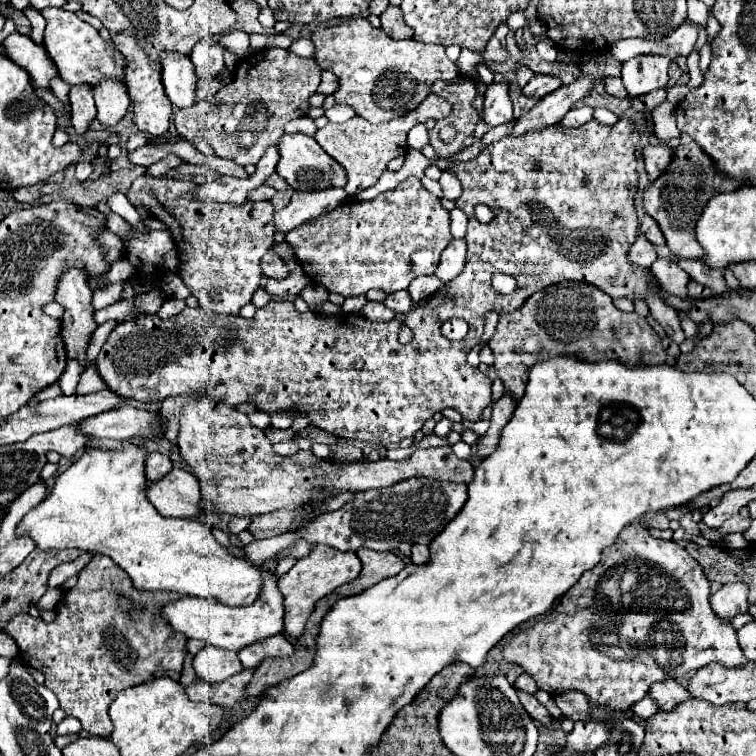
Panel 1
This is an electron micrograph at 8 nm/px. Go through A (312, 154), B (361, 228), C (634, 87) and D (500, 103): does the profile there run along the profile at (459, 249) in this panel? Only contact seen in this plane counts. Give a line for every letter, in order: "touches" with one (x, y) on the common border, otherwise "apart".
A: apart
B: touches (441, 254)
C: apart
D: apart

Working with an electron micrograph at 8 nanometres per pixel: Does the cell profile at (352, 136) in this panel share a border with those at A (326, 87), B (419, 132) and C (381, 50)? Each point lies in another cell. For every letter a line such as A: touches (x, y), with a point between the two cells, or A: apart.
A: apart
B: touches (408, 133)
C: touches (391, 118)

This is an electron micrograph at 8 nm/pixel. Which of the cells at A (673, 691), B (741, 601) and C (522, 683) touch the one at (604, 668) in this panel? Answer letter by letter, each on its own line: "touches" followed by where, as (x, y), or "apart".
A: touches (659, 682)
B: touches (714, 611)
C: touches (532, 678)

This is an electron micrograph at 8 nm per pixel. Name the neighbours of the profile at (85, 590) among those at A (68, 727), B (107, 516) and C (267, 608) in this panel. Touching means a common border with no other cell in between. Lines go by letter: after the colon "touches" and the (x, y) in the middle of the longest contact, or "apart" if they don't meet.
A: touches (77, 719)
B: touches (132, 581)
C: touches (169, 622)

